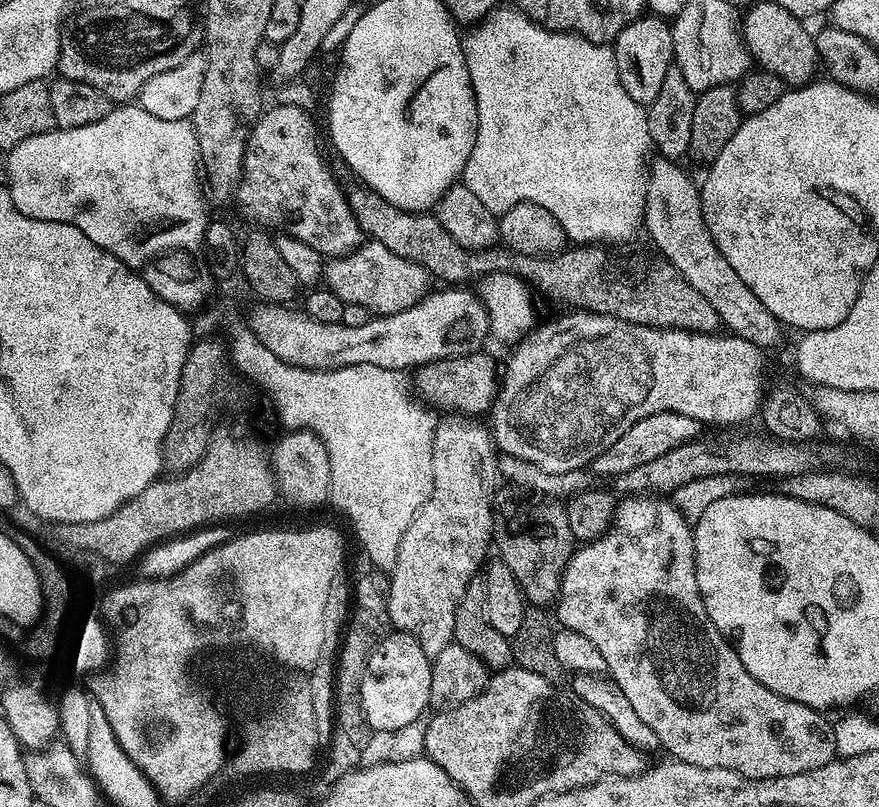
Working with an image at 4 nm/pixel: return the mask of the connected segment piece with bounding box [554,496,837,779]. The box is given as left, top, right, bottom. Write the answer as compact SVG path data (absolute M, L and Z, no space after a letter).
M632 496L624 498L616 505L616 519L612 521L612 525L608 527L608 531L603 536L599 536L596 540L590 540L581 543L575 549L570 558L570 562L564 571L562 578L562 586L560 587L559 597L554 605L554 616L558 621L560 628L569 628L578 634L582 634L585 638L590 638L590 642L594 642L594 646L598 646L598 654L602 654L604 659L604 667L607 675L622 690L622 694L626 694L626 698L630 698L630 706L634 706L634 710L638 713L638 718L642 718L642 722L646 722L646 726L650 726L650 730L654 730L654 734L658 734L658 742L663 751L668 751L667 755L674 760L681 760L687 764L694 766L706 766L707 768L725 768L726 770L734 770L738 774L742 774L746 778L754 779L770 779L778 778L784 775L802 774L810 770L818 770L822 766L826 766L830 761L837 759L836 754L836 729L833 721L827 720L825 713L819 708L811 708L810 706L802 706L802 702L794 702L790 698L782 698L782 694L774 694L774 690L766 690L766 686L762 686L762 682L758 682L758 678L754 678L754 674L750 674L750 670L746 670L746 666L742 666L742 658L736 652L733 641L729 637L723 636L721 632L714 626L714 622L710 622L710 614L706 614L706 606L702 602L702 594L698 590L698 578L696 577L696 555L694 554L694 538L692 537L693 525L686 518L682 518L682 514L667 499L653 498L650 496Z

